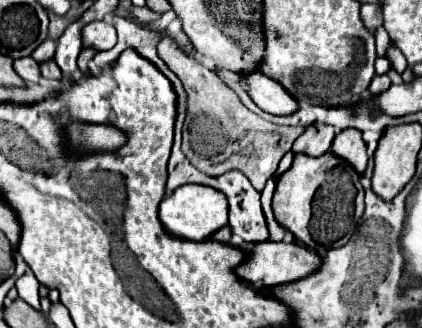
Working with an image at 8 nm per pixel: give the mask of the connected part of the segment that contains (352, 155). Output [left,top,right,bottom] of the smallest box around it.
[331,128,367,176]

